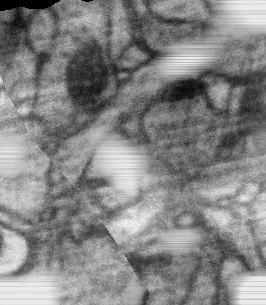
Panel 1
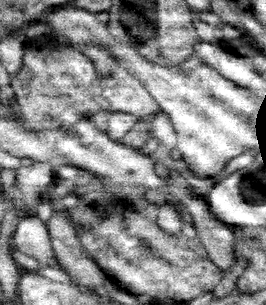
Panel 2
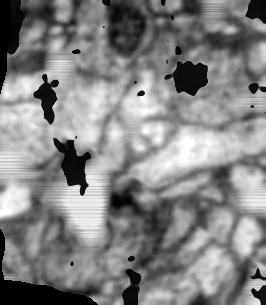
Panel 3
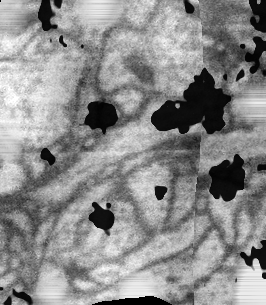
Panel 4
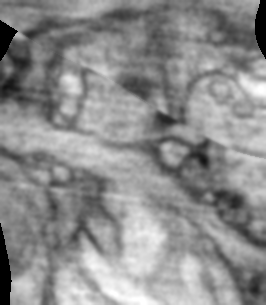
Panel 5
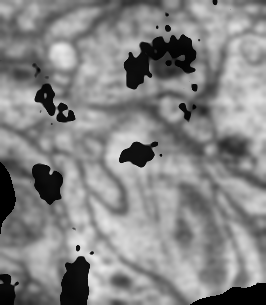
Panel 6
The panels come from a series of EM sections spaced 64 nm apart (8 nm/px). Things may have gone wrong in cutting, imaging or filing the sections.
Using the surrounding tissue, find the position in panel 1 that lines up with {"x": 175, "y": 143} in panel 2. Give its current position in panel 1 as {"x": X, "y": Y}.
{"x": 51, "y": 182}

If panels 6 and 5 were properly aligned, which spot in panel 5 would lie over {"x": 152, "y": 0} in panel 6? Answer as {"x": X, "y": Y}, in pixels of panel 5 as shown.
{"x": 126, "y": 28}

